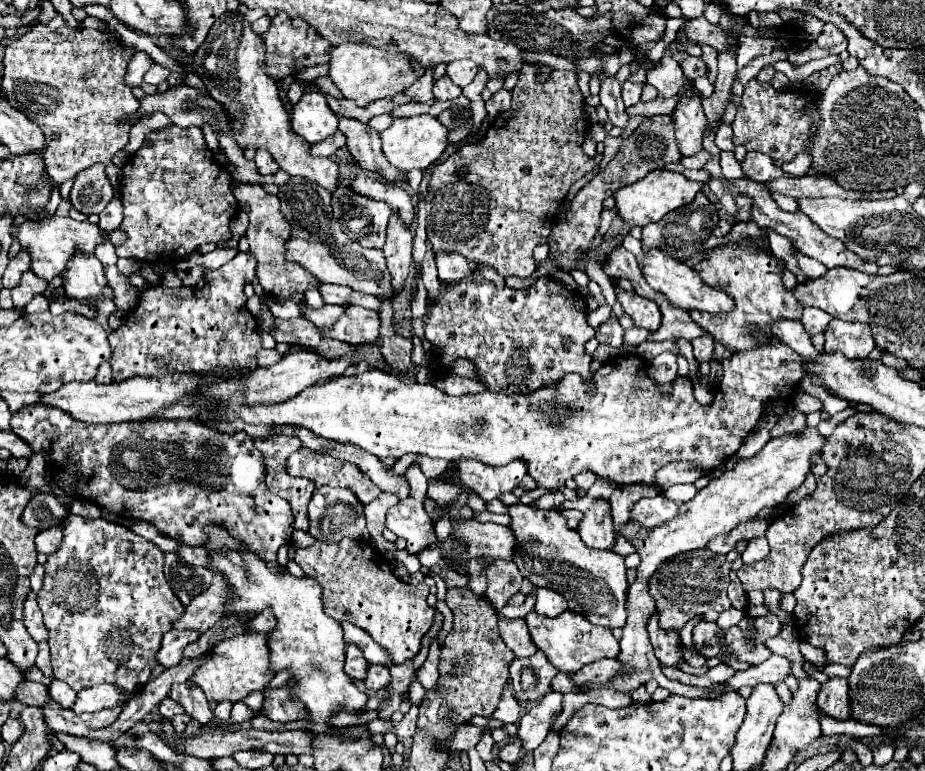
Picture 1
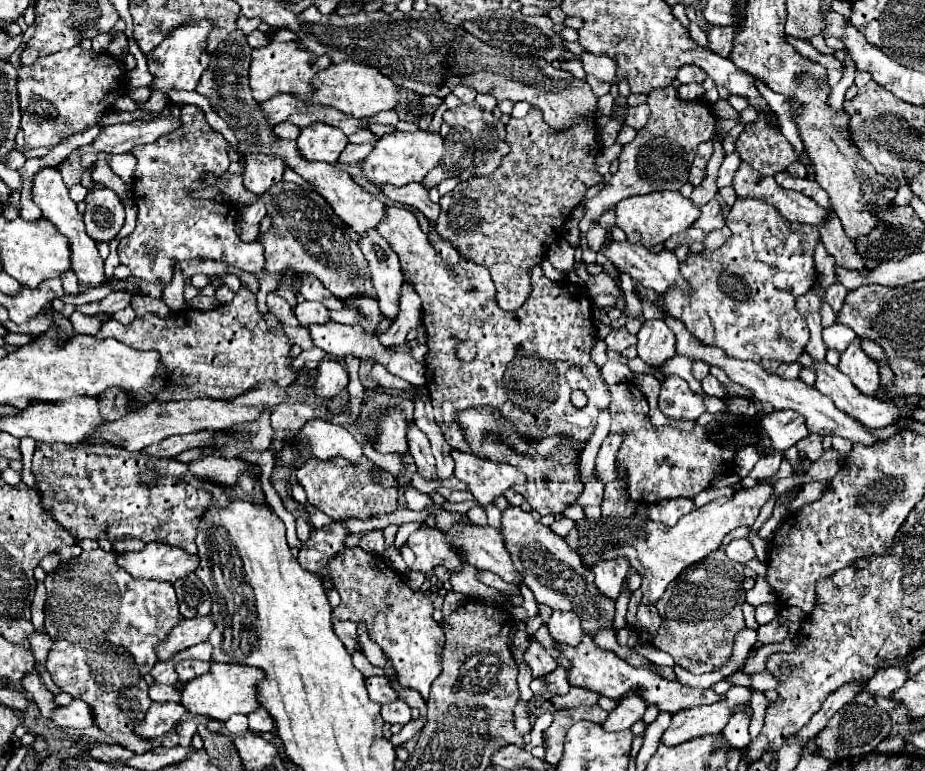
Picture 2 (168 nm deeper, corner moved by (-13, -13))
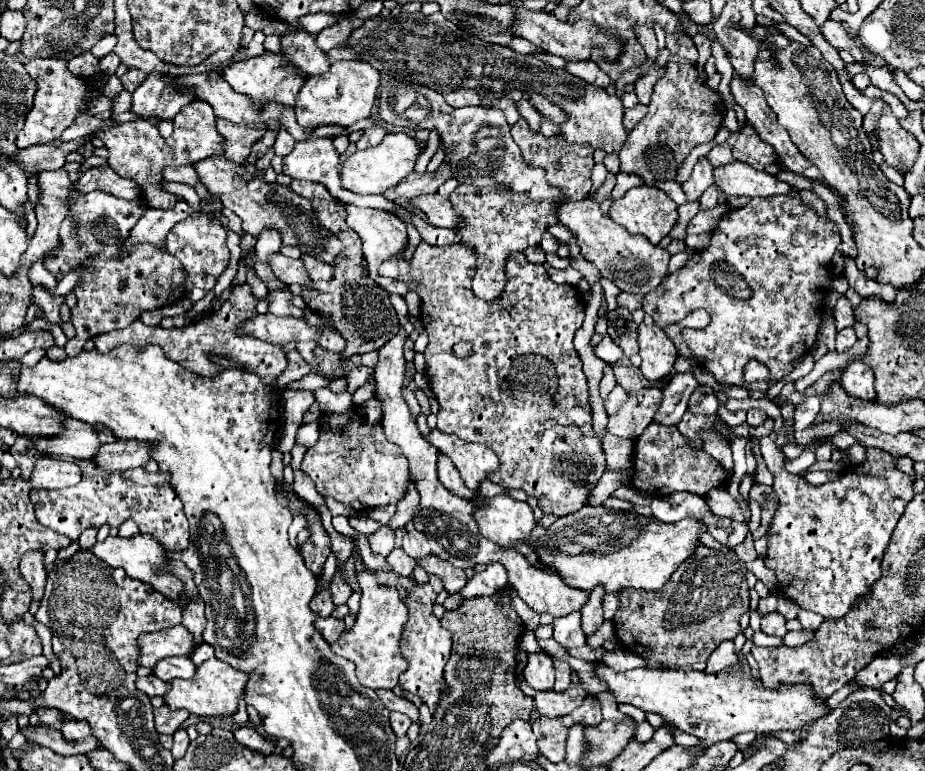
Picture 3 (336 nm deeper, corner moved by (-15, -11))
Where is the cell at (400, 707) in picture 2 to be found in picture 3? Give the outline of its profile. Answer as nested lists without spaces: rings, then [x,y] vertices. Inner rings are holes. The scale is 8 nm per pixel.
[[[390,712],[390,726],[396,732],[396,736],[404,736],[406,730],[410,728],[410,724],[412,724],[412,720],[408,716],[404,716],[400,712]]]

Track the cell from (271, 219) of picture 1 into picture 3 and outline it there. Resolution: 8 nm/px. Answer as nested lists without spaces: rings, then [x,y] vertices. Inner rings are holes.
[[[182,166],[182,168],[168,168],[164,176],[172,182],[184,182],[188,186],[198,186],[198,172],[194,166]]]

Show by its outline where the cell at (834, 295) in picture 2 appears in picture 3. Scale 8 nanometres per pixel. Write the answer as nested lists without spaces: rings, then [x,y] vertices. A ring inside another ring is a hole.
[[[840,296],[836,306],[834,306],[834,320],[836,320],[836,328],[842,330],[842,328],[848,328],[848,326],[854,326],[856,318],[854,318],[854,312],[852,312],[852,304],[846,296]]]

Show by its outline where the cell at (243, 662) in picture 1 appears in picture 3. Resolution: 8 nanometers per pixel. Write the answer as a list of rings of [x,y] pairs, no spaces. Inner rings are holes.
[[[212,658],[198,666],[198,672],[190,680],[172,680],[170,692],[164,696],[166,704],[172,710],[186,708],[190,714],[196,714],[200,718],[206,716],[232,716],[238,710],[238,700],[246,688],[248,676],[246,672],[240,672],[232,668],[230,664],[224,664],[218,658]]]

